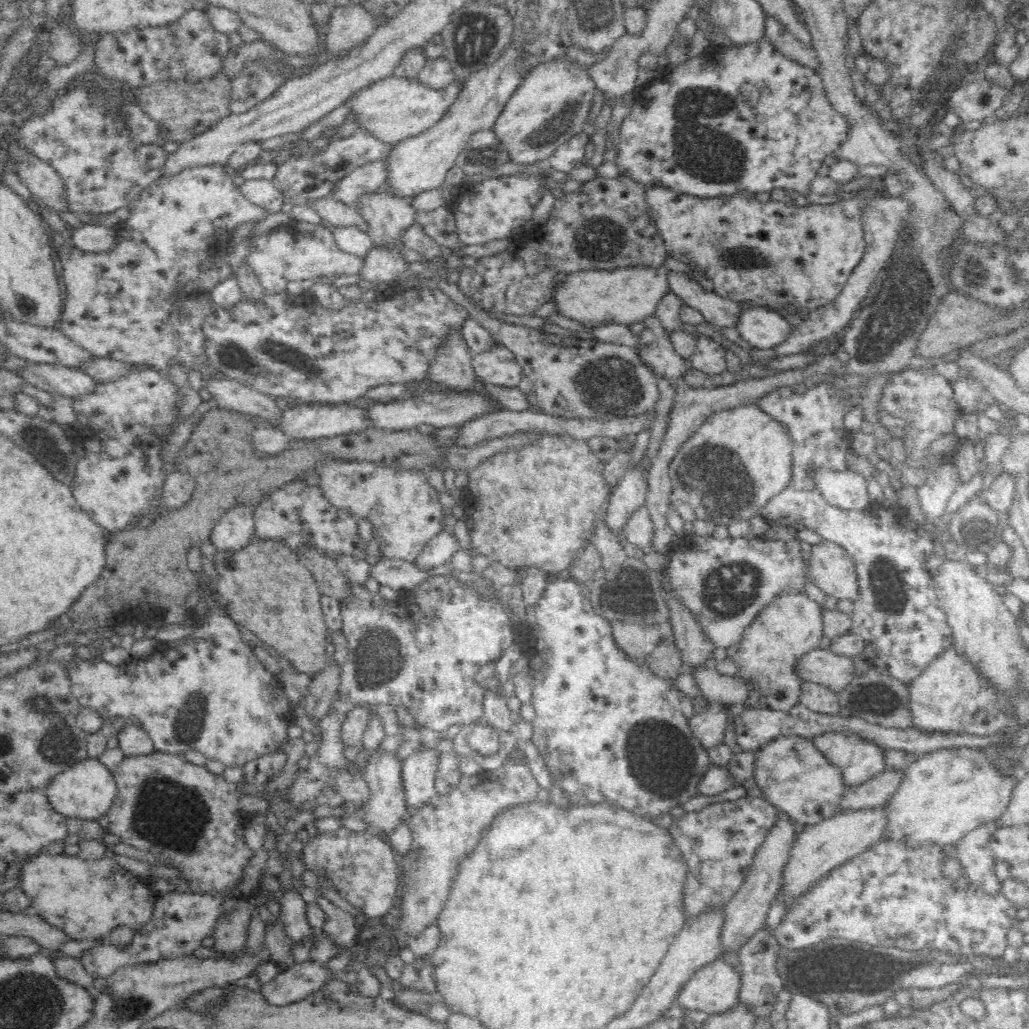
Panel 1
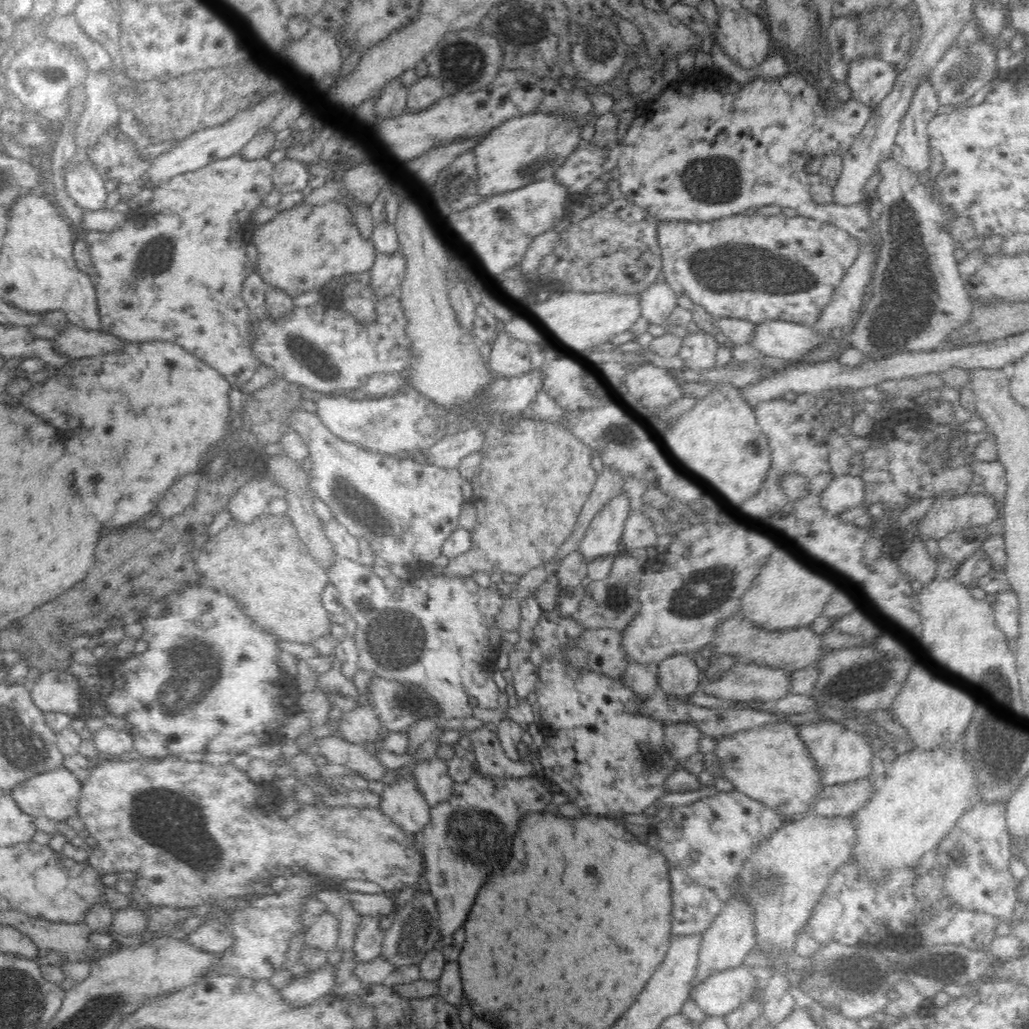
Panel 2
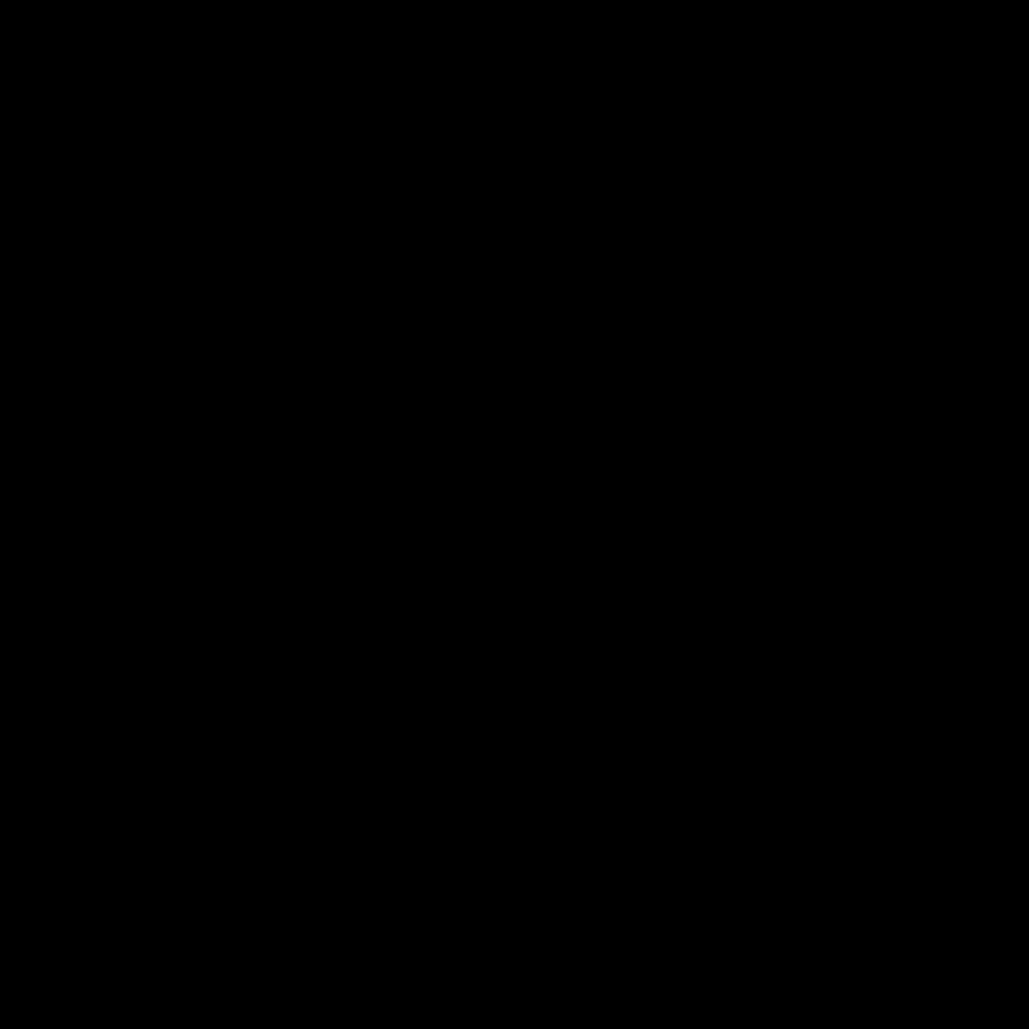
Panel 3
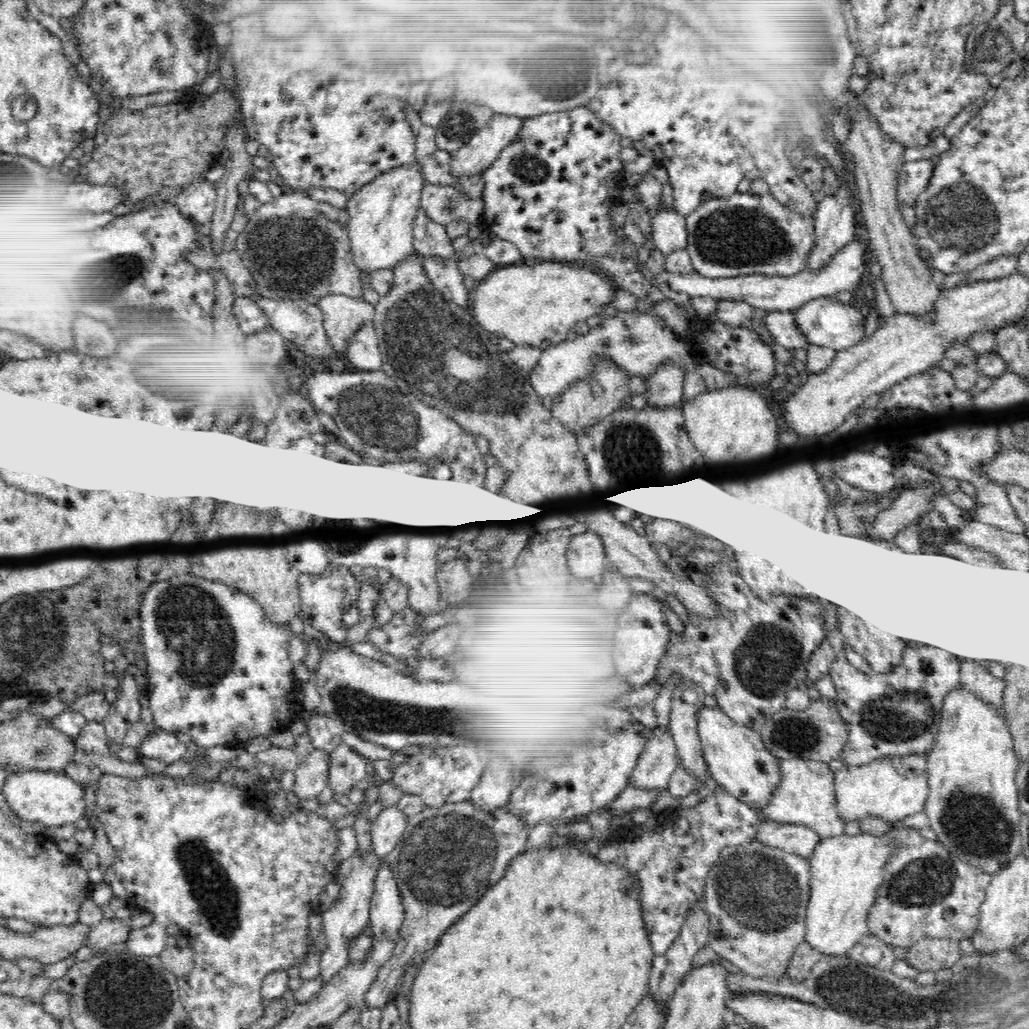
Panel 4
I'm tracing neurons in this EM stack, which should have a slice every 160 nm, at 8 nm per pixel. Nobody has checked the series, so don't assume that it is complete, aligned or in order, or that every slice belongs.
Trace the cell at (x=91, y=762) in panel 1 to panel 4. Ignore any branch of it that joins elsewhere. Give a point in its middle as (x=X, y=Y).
(x=43, y=799)

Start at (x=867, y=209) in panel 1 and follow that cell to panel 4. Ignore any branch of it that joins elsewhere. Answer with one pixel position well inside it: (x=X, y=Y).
(x=708, y=122)

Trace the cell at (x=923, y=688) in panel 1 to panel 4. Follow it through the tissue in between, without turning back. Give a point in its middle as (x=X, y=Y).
(x=889, y=790)

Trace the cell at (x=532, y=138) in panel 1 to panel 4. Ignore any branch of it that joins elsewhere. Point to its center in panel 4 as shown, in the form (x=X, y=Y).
(x=482, y=151)

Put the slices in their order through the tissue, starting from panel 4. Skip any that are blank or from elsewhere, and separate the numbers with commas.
4, 2, 1

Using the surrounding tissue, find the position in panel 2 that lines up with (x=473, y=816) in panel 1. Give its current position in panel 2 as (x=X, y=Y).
(x=492, y=806)

